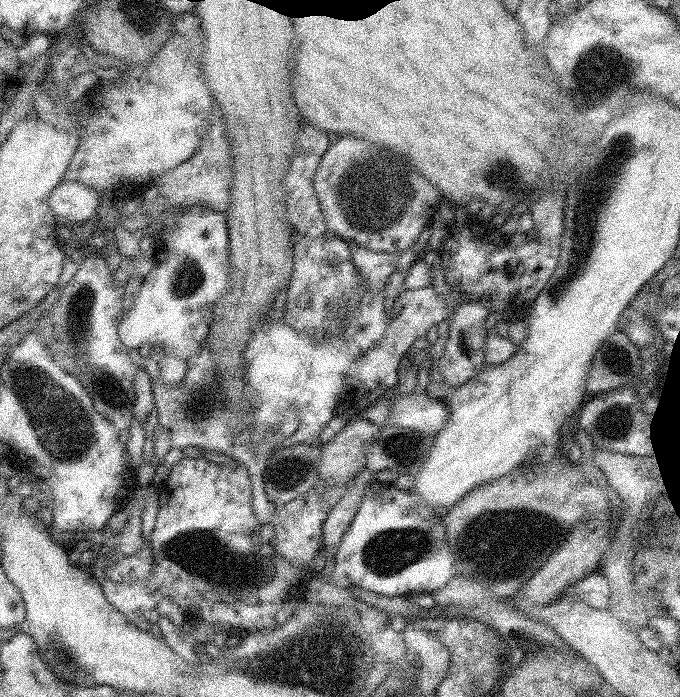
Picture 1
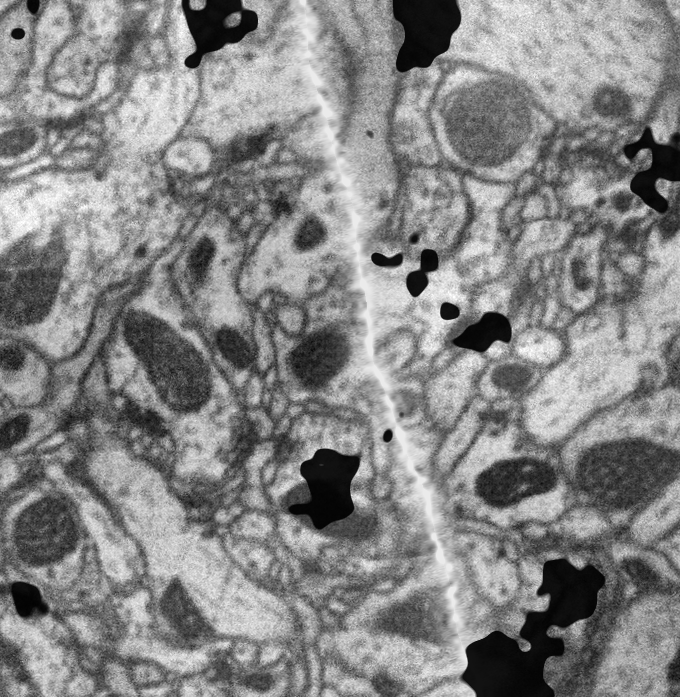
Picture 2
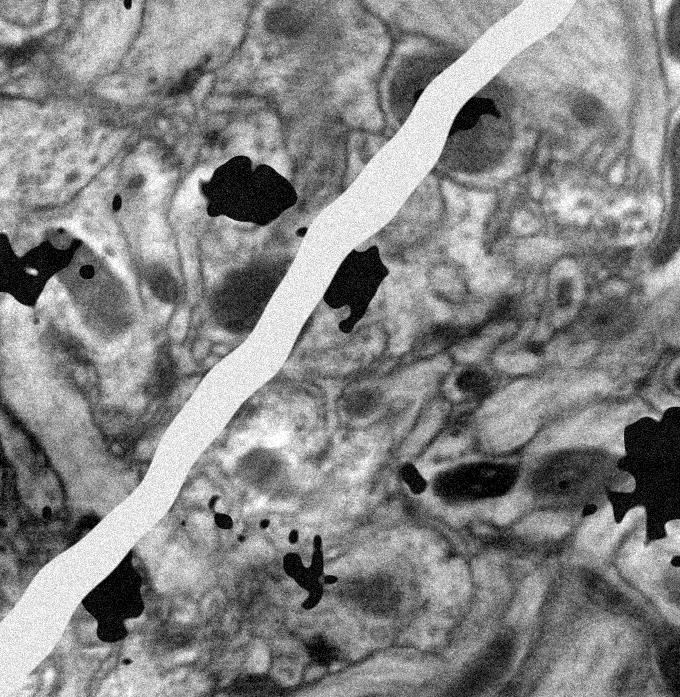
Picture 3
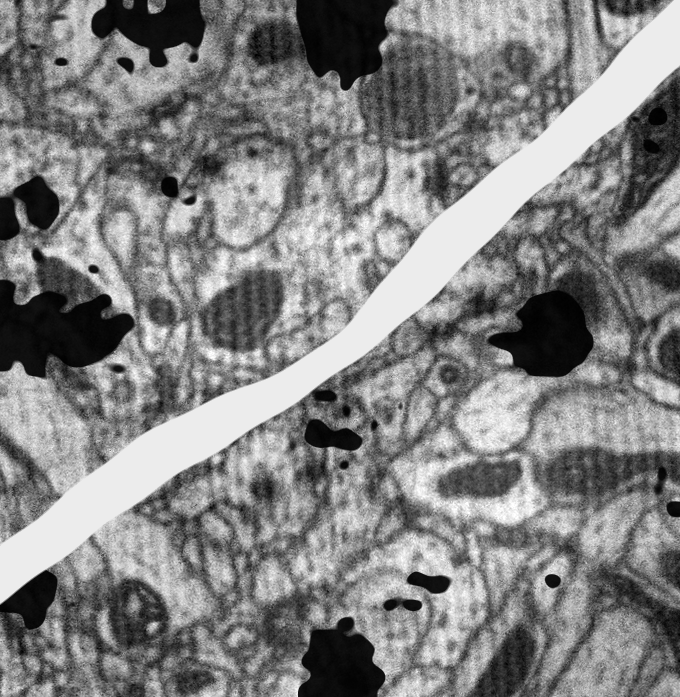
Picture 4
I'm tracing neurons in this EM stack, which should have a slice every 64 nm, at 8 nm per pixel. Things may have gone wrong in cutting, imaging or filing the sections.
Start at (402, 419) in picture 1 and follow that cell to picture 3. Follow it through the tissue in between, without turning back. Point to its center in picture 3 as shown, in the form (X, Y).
(515, 360)

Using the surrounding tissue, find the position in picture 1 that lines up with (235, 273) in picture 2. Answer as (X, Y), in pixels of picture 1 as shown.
(115, 320)

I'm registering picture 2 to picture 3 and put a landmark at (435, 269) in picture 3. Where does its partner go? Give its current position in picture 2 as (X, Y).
(458, 263)

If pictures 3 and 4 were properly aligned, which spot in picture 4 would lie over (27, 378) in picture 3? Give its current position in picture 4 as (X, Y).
(25, 406)

